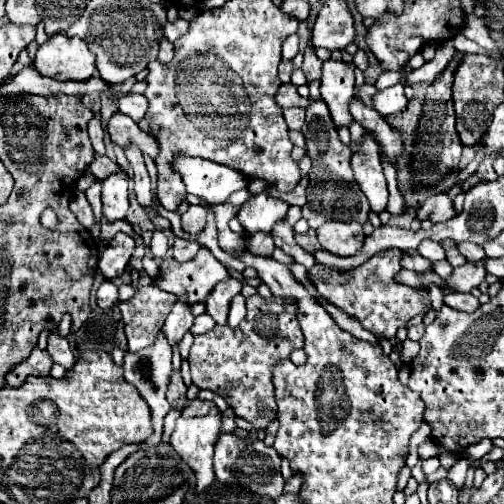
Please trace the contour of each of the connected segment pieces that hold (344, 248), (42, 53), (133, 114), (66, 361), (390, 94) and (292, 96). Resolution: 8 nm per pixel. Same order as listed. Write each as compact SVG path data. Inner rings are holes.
M325 222L317 228L319 244L335 256L353 256L365 240L359 222Z
M65 34L51 36L39 46L35 66L41 76L55 80L89 80L95 76L95 54L81 38L67 38Z
M121 94L117 98L117 104L119 104L119 112L127 114L135 122L139 122L147 112L147 100L143 94Z
M55 332L49 336L47 352L51 354L51 358L53 358L53 362L55 362L55 364L65 366L67 370L75 364L75 356L73 356L73 352L71 352L71 348L69 348L69 342L67 342L65 338L57 336Z
M401 80L401 82L397 82L395 86L391 86L391 88L387 88L387 90L375 92L375 94L373 94L373 110L379 112L383 118L387 118L387 116L391 116L391 114L403 110L409 102L409 100L405 98L403 88L405 88L405 82Z
M281 84L281 88L279 88L277 94L275 94L275 100L277 100L277 104L279 104L283 110L285 110L285 108L291 108L291 106L297 106L297 108L307 110L307 106L309 106L309 102L299 96L295 84Z

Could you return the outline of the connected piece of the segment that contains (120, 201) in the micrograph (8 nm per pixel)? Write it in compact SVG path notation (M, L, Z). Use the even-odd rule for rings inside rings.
M119 172L103 180L103 192L101 192L101 202L103 202L103 216L107 222L123 220L129 208L129 198L127 198L127 174Z

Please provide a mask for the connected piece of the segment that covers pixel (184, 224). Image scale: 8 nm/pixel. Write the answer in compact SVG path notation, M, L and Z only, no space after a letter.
M189 206L189 210L181 216L181 228L189 234L197 234L205 226L207 210L203 206Z

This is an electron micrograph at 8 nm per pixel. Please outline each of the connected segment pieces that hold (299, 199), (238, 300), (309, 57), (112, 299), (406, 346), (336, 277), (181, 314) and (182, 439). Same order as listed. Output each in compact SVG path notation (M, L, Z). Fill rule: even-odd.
M303 178L293 192L287 192L287 194L281 194L279 190L275 188L269 188L269 192L275 196L275 198L281 198L283 202L291 204L291 206L303 206L305 204L305 192L307 192L307 178Z
M237 294L237 296L231 300L231 310L229 310L229 320L227 320L227 324L229 324L229 326L237 326L243 318L245 318L245 298L243 298L241 294Z
M307 46L305 48L305 62L303 62L303 74L305 74L305 78L307 78L307 84L311 84L313 80L319 80L321 78L321 60L315 56L315 52L313 52L313 48L311 46Z
M105 280L97 290L97 306L99 308L111 308L117 302L117 286L109 280Z
M405 339L402 343L402 352L401 352L401 360L404 363L411 363L413 358L417 356L420 350L420 345L418 342L412 341L410 339Z
M391 248L385 252L375 254L369 258L363 266L351 270L351 272L337 272L333 268L327 268L323 264L317 264L315 268L309 270L311 280L315 282L317 290L335 306L343 308L351 318L359 320L365 330L379 334L383 338L395 338L397 330L405 326L411 318L417 314L429 310L429 296L421 298L417 288L401 286L393 280L393 276L401 270L401 250Z
M179 298L179 302L173 306L173 310L169 312L169 316L163 324L163 334L171 348L181 342L181 338L191 328L191 324L193 324L191 306L185 302L185 298Z
M193 400L183 408L183 412L175 424L175 430L171 434L171 446L175 448L175 452L187 462L187 466L197 476L197 490L207 488L215 480L213 446L219 438L219 428L221 428L221 412L217 410L217 406L213 402Z

